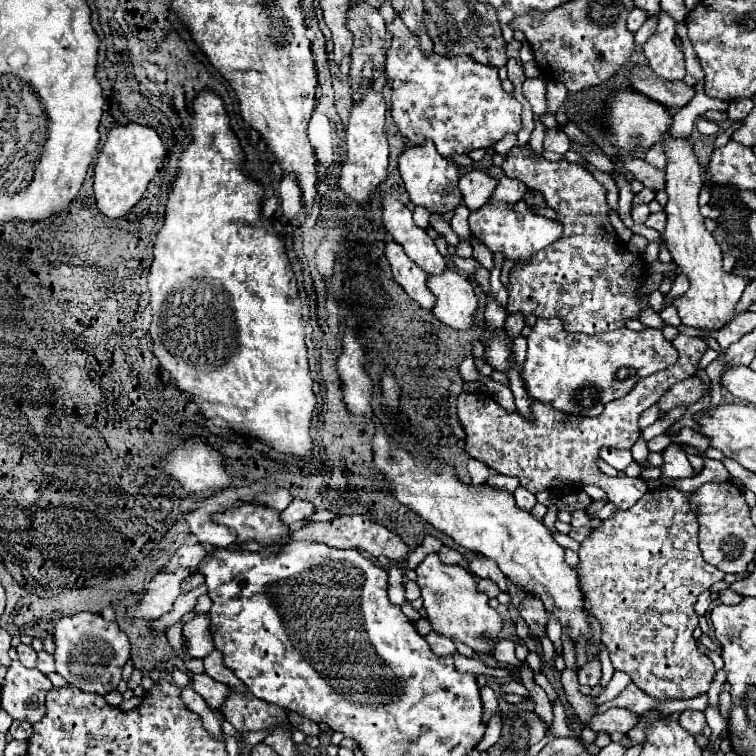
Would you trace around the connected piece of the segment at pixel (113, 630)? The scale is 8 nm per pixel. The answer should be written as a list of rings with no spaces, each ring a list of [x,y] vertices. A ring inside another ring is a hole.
[[[76,613],[72,617],[62,617],[54,627],[54,643],[56,673],[62,675],[68,685],[96,695],[106,695],[118,687],[122,679],[122,667],[130,659],[130,641],[116,623],[110,623],[102,615],[94,613]]]

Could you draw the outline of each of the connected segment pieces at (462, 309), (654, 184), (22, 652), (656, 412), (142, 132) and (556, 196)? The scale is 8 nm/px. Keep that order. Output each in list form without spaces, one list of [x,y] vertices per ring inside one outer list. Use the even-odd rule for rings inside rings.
[[[448,267],[442,275],[428,275],[426,285],[436,297],[432,307],[434,317],[452,329],[472,329],[474,313],[478,313],[478,297],[466,275]]]
[[[624,159],[622,163],[638,181],[644,183],[644,187],[648,187],[652,191],[662,191],[664,189],[664,185],[666,185],[664,169],[656,169],[642,159]]]
[[[18,645],[16,647],[16,651],[18,651],[18,657],[20,657],[20,663],[24,665],[24,667],[34,667],[36,665],[36,651],[30,647],[30,645]]]
[[[652,405],[652,407],[648,407],[648,409],[642,413],[642,417],[640,417],[640,421],[638,421],[638,427],[640,427],[640,429],[646,429],[646,427],[652,425],[658,417],[660,417],[660,409],[658,409],[658,405]]]
[[[136,123],[114,127],[108,133],[108,139],[94,165],[94,199],[98,211],[108,219],[124,217],[142,199],[148,183],[156,177],[156,171],[164,157],[166,149],[156,129]]]
[[[516,145],[506,153],[502,171],[506,177],[522,181],[530,191],[542,193],[564,229],[560,241],[538,251],[526,263],[522,261],[522,265],[512,267],[508,275],[506,313],[558,317],[568,333],[586,335],[622,329],[628,319],[638,319],[648,307],[648,295],[638,295],[648,275],[646,263],[640,255],[628,251],[628,245],[620,245],[608,221],[610,207],[606,203],[606,189],[592,173],[566,159],[546,161],[528,145]]]

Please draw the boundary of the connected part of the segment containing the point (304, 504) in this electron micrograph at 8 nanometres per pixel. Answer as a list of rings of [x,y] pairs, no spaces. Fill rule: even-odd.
[[[292,501],[292,503],[288,505],[288,509],[284,509],[284,511],[280,513],[280,519],[282,519],[284,525],[292,525],[292,523],[296,523],[296,521],[306,519],[310,513],[314,513],[312,503],[308,503],[308,501]]]

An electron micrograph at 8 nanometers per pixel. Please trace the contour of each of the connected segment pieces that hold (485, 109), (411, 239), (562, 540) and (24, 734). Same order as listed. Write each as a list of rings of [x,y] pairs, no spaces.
[[[396,15],[394,23],[388,25],[388,33],[392,35],[392,43],[386,51],[386,75],[388,85],[392,89],[392,119],[398,125],[400,133],[408,137],[414,145],[423,145],[432,139],[438,153],[444,157],[452,157],[454,153],[468,153],[470,149],[492,147],[506,133],[520,131],[520,113],[522,105],[506,91],[502,91],[502,83],[498,79],[498,71],[488,65],[476,63],[472,57],[426,57],[422,49],[418,49],[418,37],[406,29],[402,19]]]
[[[390,193],[382,197],[382,221],[394,241],[402,245],[406,255],[426,273],[442,273],[446,269],[446,259],[438,253],[428,233],[414,223],[412,211]]]
[[[554,530],[552,532],[554,540],[565,549],[572,549],[573,551],[578,552],[580,550],[580,543],[572,539],[568,535],[564,535]]]
[[[14,721],[12,727],[10,727],[10,735],[14,739],[28,739],[32,735],[32,725],[26,725],[26,723],[20,723],[20,721]]]

